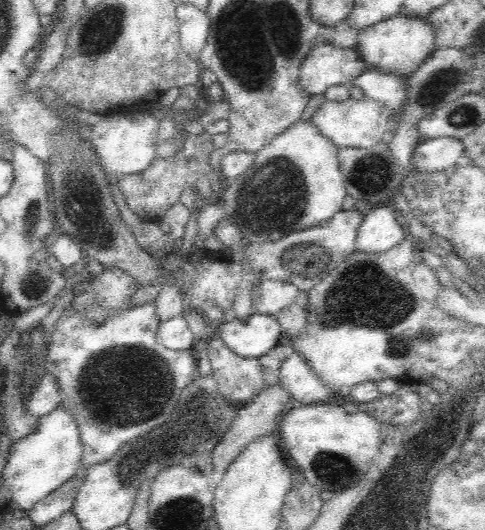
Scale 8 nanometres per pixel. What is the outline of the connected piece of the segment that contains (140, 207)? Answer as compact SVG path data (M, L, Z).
M206 131L199 135L188 134L183 136L183 142L185 146L174 157L155 159L149 169L121 177L118 180L117 185L125 196L129 209L133 213L137 213L144 223L161 221L169 206L180 201L181 191L191 189L197 196L196 182L200 178L204 177L210 180L215 189L218 189L224 183L222 176L217 178L217 175L210 171L209 155L215 149L212 143L212 135Z

